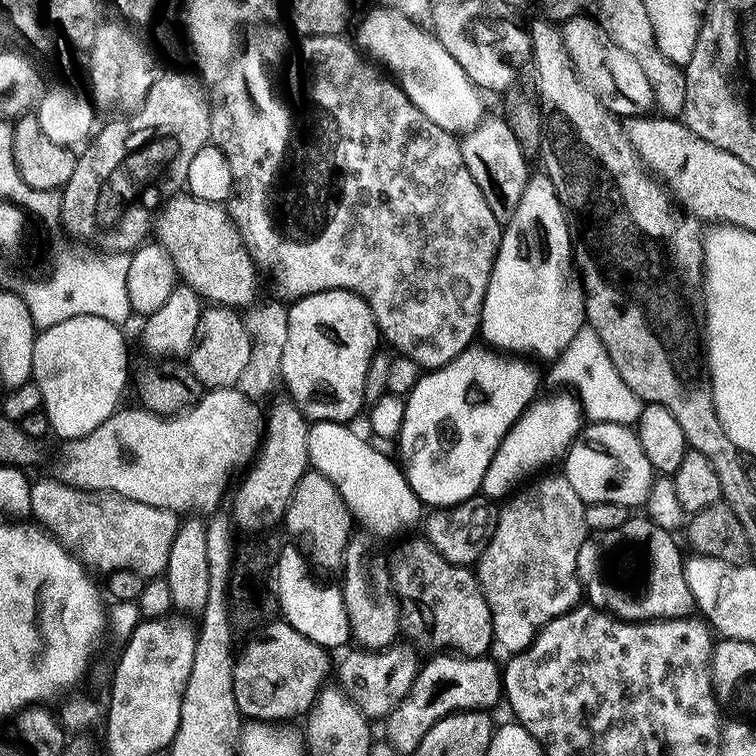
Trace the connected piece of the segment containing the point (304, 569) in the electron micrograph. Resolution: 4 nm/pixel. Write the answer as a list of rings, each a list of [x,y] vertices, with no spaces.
[[[294,546],[280,548],[276,563],[276,593],[280,606],[281,617],[288,624],[294,626],[300,634],[310,638],[316,645],[323,648],[335,650],[346,642],[351,641],[351,632],[349,630],[349,616],[346,614],[343,591],[336,585],[326,586],[318,582],[312,572],[312,566],[309,559]]]

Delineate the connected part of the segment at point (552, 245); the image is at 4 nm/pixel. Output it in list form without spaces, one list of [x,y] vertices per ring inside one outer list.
[[[547,174],[539,175],[529,175],[522,198],[500,233],[498,254],[482,306],[479,335],[482,340],[484,336],[485,345],[501,353],[541,356],[552,362],[586,324],[584,286],[572,255],[568,213],[554,190],[554,182],[550,182]]]

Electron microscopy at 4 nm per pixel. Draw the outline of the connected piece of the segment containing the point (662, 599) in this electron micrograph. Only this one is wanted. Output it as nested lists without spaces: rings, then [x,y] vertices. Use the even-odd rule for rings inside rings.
[[[603,533],[603,543],[612,547],[604,568],[604,588],[608,591],[607,611],[622,620],[675,620],[693,611],[694,601],[686,582],[684,560],[673,533],[665,536],[611,536]]]

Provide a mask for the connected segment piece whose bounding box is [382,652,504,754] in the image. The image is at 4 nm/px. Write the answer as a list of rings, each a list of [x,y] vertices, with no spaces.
[[[441,652],[425,659],[416,672],[414,686],[410,686],[410,694],[406,694],[406,698],[402,698],[402,702],[398,702],[398,706],[383,721],[389,746],[396,752],[411,754],[418,750],[418,742],[422,742],[427,732],[442,722],[442,718],[466,710],[488,712],[496,703],[501,703],[504,694],[502,668],[490,657],[488,654],[457,656]]]

